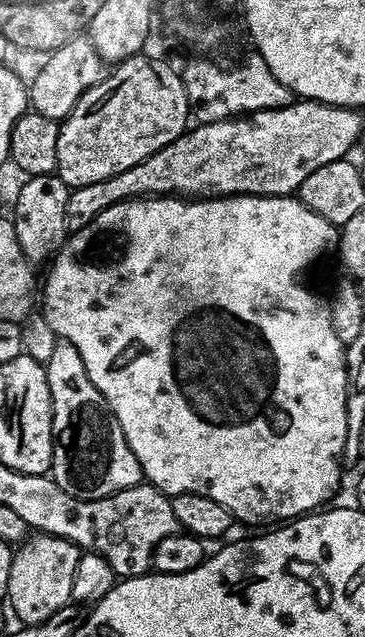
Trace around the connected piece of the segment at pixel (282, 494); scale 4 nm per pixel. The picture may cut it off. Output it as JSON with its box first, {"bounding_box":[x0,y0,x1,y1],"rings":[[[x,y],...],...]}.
{"bounding_box":[43,195,349,526],"rings":[[[287,195],[287,196],[219,196],[219,197],[216,197],[216,198],[214,198],[214,199],[211,199],[211,200],[203,200],[203,199],[200,199],[200,198],[178,198],[178,197],[175,197],[175,196],[151,196],[151,197],[148,197],[148,198],[138,198],[138,199],[135,199],[135,200],[120,200],[120,201],[119,201],[119,203],[117,203],[117,204],[115,204],[115,205],[113,205],[113,206],[107,206],[107,210],[103,210],[103,214],[99,214],[99,215],[98,215],[98,216],[97,216],[97,217],[95,217],[95,218],[94,218],[94,219],[93,219],[93,221],[91,221],[91,223],[89,223],[89,224],[88,224],[88,225],[87,225],[87,226],[83,226],[83,230],[79,230],[79,231],[78,231],[78,232],[75,232],[75,233],[72,233],[72,235],[70,235],[70,236],[69,236],[69,237],[68,237],[68,239],[66,239],[66,242],[65,242],[65,244],[64,244],[64,246],[62,246],[62,248],[61,248],[61,250],[60,250],[60,252],[58,252],[58,253],[57,253],[57,255],[56,255],[56,257],[55,257],[55,261],[54,261],[54,262],[53,262],[53,263],[52,263],[52,266],[51,266],[51,267],[53,267],[53,269],[51,269],[51,270],[50,270],[50,272],[49,272],[49,277],[47,277],[47,278],[46,278],[46,280],[45,280],[45,277],[44,277],[44,280],[43,280],[43,304],[46,304],[46,306],[47,306],[47,307],[49,307],[49,312],[48,312],[48,311],[47,311],[47,318],[48,318],[48,319],[49,319],[49,321],[51,321],[51,322],[52,322],[52,324],[53,324],[53,328],[54,328],[54,330],[56,330],[56,331],[57,331],[57,335],[58,335],[58,337],[60,337],[60,339],[63,339],[63,340],[69,340],[69,341],[70,341],[70,342],[71,342],[71,346],[75,346],[75,350],[79,350],[79,354],[80,354],[80,355],[81,355],[81,357],[82,357],[82,358],[83,358],[83,366],[87,366],[87,374],[88,374],[88,375],[89,375],[89,377],[90,377],[90,378],[91,378],[91,382],[92,382],[92,383],[93,383],[93,385],[94,385],[94,386],[95,386],[95,387],[97,387],[97,389],[98,389],[98,390],[99,390],[99,394],[103,394],[103,398],[104,398],[104,399],[105,399],[105,400],[106,400],[106,401],[107,401],[107,402],[108,402],[108,403],[109,403],[109,411],[110,411],[110,412],[112,412],[112,414],[113,414],[113,416],[114,416],[114,418],[116,418],[116,419],[117,419],[117,421],[118,421],[118,422],[119,422],[119,426],[120,426],[120,427],[121,427],[121,429],[122,429],[122,430],[123,430],[123,434],[124,434],[124,435],[125,435],[125,437],[126,437],[126,438],[127,438],[127,446],[131,446],[131,450],[132,450],[132,451],[133,451],[133,453],[134,453],[134,454],[135,454],[135,458],[136,458],[136,459],[137,459],[137,461],[138,461],[138,462],[139,462],[139,466],[140,466],[140,467],[141,467],[141,475],[142,475],[142,477],[144,477],[144,479],[145,479],[145,480],[146,480],[146,481],[148,481],[148,483],[151,483],[151,484],[153,484],[153,485],[154,485],[154,486],[155,486],[155,487],[157,487],[157,489],[158,489],[158,490],[160,490],[160,491],[161,491],[161,492],[164,492],[164,493],[165,493],[165,495],[166,495],[166,496],[168,496],[168,497],[170,497],[170,498],[172,498],[172,497],[174,497],[174,496],[178,496],[178,495],[179,495],[179,494],[203,494],[203,498],[212,498],[212,499],[213,499],[213,501],[214,501],[214,502],[219,502],[219,506],[227,506],[227,510],[228,510],[228,511],[229,511],[229,512],[230,512],[230,514],[231,514],[231,515],[233,515],[233,519],[234,519],[234,521],[237,521],[237,522],[240,522],[240,523],[241,523],[241,520],[242,520],[242,522],[243,522],[243,523],[245,523],[245,524],[265,524],[265,525],[261,525],[261,526],[269,526],[269,525],[272,525],[272,524],[273,524],[273,523],[274,523],[274,522],[288,522],[288,521],[290,521],[290,520],[292,520],[292,519],[294,519],[294,518],[296,518],[296,517],[299,517],[299,516],[303,516],[303,515],[306,515],[306,514],[308,514],[308,513],[310,513],[310,512],[312,512],[312,511],[314,511],[314,510],[317,510],[317,509],[320,509],[320,508],[321,508],[321,507],[322,507],[322,505],[324,505],[324,504],[321,504],[321,503],[323,503],[323,502],[324,502],[324,500],[329,500],[329,499],[331,499],[331,498],[332,498],[332,496],[333,496],[333,491],[335,491],[335,490],[336,490],[336,488],[337,488],[337,483],[339,483],[339,482],[340,482],[340,480],[341,480],[341,468],[342,468],[342,469],[343,469],[343,457],[344,457],[344,455],[345,455],[345,439],[346,439],[346,438],[347,438],[347,430],[348,430],[348,429],[349,429],[349,411],[348,411],[348,410],[346,410],[346,409],[345,409],[345,398],[346,398],[346,395],[347,395],[347,377],[346,377],[346,374],[345,374],[345,348],[344,348],[344,347],[343,347],[343,346],[342,346],[342,345],[341,345],[341,343],[340,343],[340,342],[339,342],[339,338],[335,338],[335,330],[334,330],[334,329],[333,329],[333,327],[332,327],[332,326],[331,326],[331,310],[330,310],[330,309],[329,309],[329,302],[330,302],[330,297],[329,297],[329,296],[328,296],[328,295],[326,295],[326,293],[325,293],[325,296],[324,296],[324,294],[323,294],[323,293],[321,293],[321,288],[320,288],[320,286],[319,286],[319,285],[317,285],[317,284],[312,284],[312,282],[311,282],[311,281],[309,281],[309,275],[311,275],[311,274],[312,274],[312,272],[313,272],[313,271],[315,271],[315,270],[316,270],[316,268],[317,268],[317,267],[319,267],[319,266],[320,266],[320,264],[321,264],[321,263],[323,263],[323,262],[324,262],[324,260],[325,260],[325,259],[327,259],[327,258],[328,258],[328,256],[329,256],[329,251],[331,251],[331,250],[332,250],[332,248],[333,248],[333,251],[334,251],[334,248],[335,248],[335,245],[336,245],[336,244],[337,244],[337,243],[338,243],[338,240],[339,240],[339,232],[338,232],[338,229],[337,229],[337,228],[336,228],[336,227],[335,227],[335,225],[333,225],[333,224],[332,224],[332,223],[331,223],[331,222],[327,222],[327,218],[323,218],[323,217],[322,217],[322,216],[320,216],[320,215],[319,215],[319,214],[315,214],[315,213],[314,213],[314,212],[312,212],[312,211],[311,211],[311,209],[309,209],[309,207],[307,207],[307,206],[306,206],[306,205],[305,205],[305,204],[303,204],[303,203],[301,203],[301,201],[300,201],[300,199],[297,199],[297,198],[294,198],[294,197],[293,197],[293,196],[292,196],[292,195]]]}

